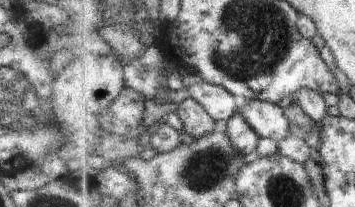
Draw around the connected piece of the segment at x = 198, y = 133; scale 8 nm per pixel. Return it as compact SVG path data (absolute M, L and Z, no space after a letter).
M193 97L180 104L178 113L185 124L184 130L190 135L193 135L194 138L204 137L215 132L215 119Z

